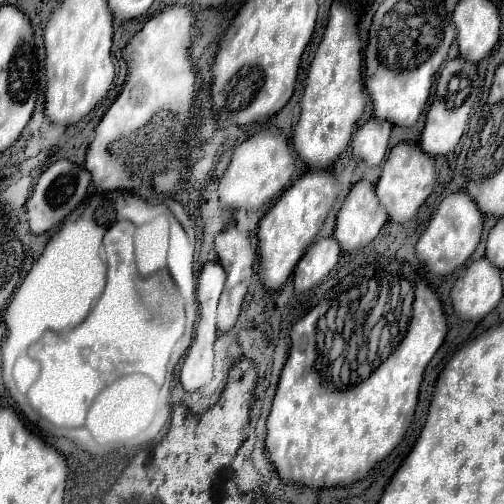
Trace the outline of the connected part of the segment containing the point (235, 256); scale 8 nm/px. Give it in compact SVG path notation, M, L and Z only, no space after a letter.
M230 223L228 227L224 227L214 241L216 253L218 253L218 261L226 271L226 287L222 291L220 303L218 303L218 329L220 331L230 331L236 325L236 319L240 315L240 305L242 299L246 295L246 289L250 285L250 277L252 277L252 265L254 265L254 251L248 239L248 233L242 233L234 223Z

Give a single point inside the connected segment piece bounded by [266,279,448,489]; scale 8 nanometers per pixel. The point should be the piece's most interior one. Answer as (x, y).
(316, 436)

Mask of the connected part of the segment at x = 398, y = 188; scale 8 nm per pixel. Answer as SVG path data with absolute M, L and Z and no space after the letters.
M398 143L390 151L390 157L382 169L380 181L376 185L376 195L392 221L408 223L418 213L420 205L428 199L428 195L434 191L434 183L436 183L434 159L428 157L418 145Z

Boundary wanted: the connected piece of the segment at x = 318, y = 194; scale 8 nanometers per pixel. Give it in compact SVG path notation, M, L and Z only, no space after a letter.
M308 171L290 189L286 189L274 207L262 217L258 227L258 253L262 265L262 283L270 293L276 293L294 271L296 263L304 255L304 249L314 241L316 233L326 221L336 195L338 183L330 171Z

